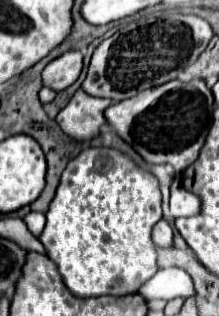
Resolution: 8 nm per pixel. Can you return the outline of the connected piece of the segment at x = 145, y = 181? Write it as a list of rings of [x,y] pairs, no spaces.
[[[85,148],[81,150],[69,164],[67,168],[63,170],[63,176],[61,176],[61,184],[57,188],[57,194],[53,198],[53,202],[49,204],[49,210],[47,210],[47,224],[45,224],[45,230],[41,232],[39,240],[41,244],[45,246],[47,250],[47,256],[57,264],[59,268],[59,274],[65,282],[65,286],[79,298],[91,298],[91,296],[127,296],[127,294],[135,294],[139,290],[141,284],[145,284],[145,280],[149,280],[157,270],[157,248],[151,240],[151,230],[153,226],[161,220],[161,192],[159,192],[159,182],[153,174],[141,170],[131,158],[127,158],[125,154],[121,154],[119,150],[113,150],[113,148]]]

